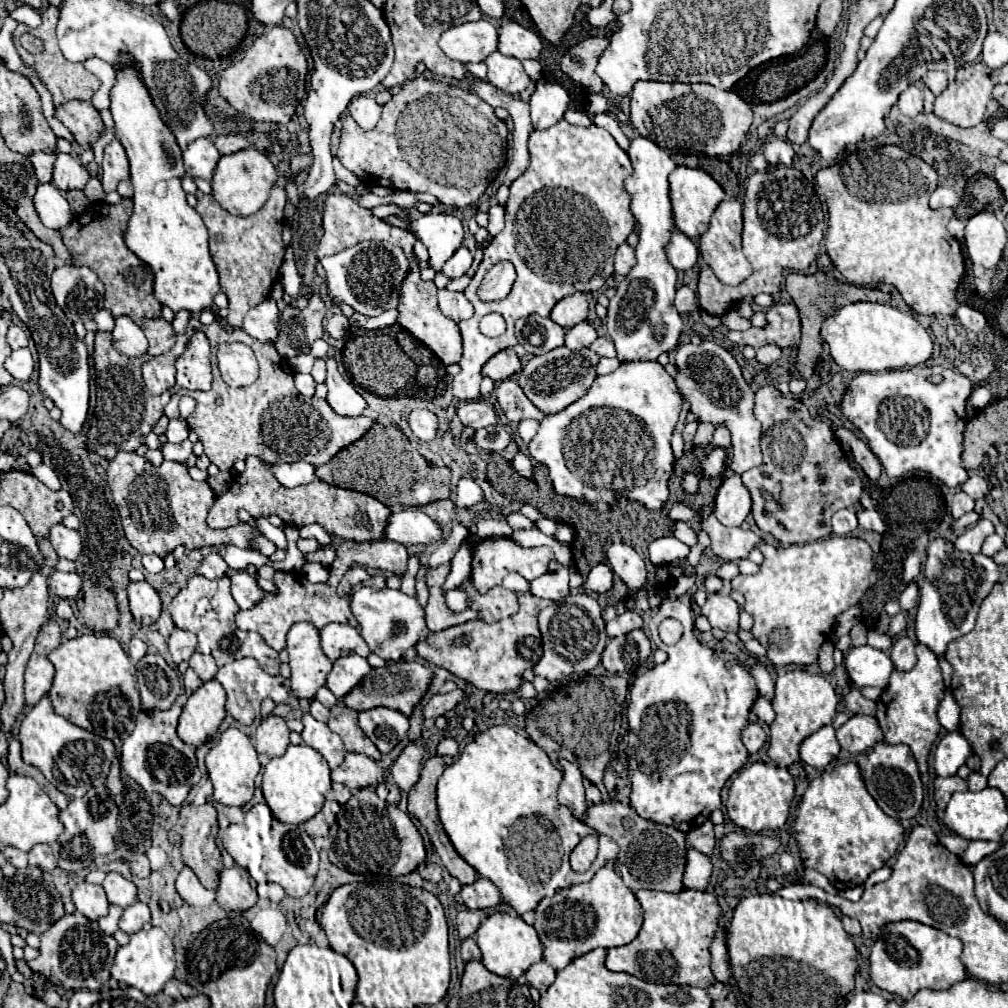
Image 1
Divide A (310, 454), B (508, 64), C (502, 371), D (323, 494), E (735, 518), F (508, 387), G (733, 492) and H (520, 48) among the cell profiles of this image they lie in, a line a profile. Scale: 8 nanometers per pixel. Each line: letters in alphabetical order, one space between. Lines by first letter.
A
B
C
D
E G
F
H

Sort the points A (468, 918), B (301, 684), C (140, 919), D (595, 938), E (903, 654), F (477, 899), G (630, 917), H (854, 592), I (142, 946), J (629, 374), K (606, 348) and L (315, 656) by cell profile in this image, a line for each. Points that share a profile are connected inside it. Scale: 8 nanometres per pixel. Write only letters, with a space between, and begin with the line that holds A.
A
B L
C
D G
E
F
H
I
J
K

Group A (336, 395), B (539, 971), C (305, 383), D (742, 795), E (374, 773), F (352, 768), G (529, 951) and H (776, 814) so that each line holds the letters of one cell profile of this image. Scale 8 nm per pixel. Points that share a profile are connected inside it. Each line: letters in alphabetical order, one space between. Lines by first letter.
A
B
C
D H
E F
G

